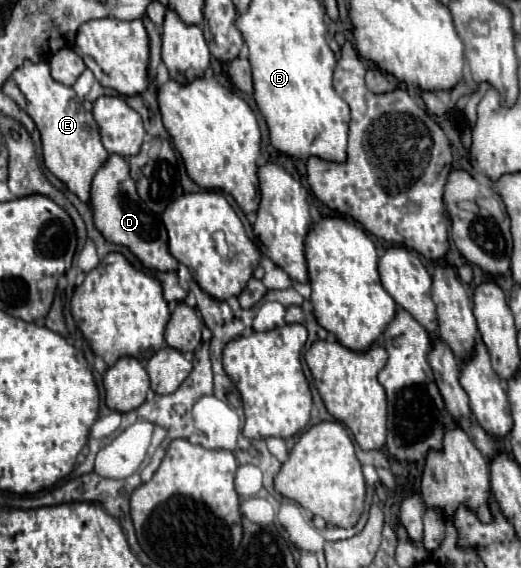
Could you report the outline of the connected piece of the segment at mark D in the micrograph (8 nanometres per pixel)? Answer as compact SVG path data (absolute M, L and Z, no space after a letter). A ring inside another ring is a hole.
M109 155L107 163L97 171L91 185L91 211L97 229L109 243L125 245L143 267L153 271L177 271L179 263L169 255L167 231L159 215L155 215L137 195L135 183L129 175L129 163L123 157Z

